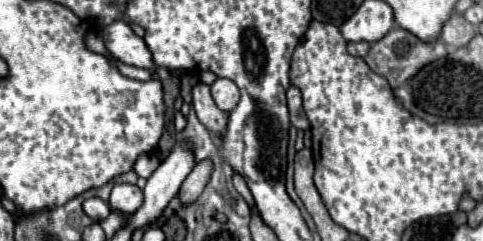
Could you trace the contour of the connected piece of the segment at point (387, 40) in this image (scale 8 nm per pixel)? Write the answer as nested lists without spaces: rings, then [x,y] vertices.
[[[392,29],[386,37],[382,37],[378,43],[374,43],[370,47],[370,51],[364,57],[364,61],[368,63],[368,67],[374,73],[386,77],[392,89],[396,89],[404,81],[408,81],[410,77],[414,77],[422,67],[430,65],[434,59],[442,59],[446,53],[448,53],[448,49],[446,49],[446,45],[442,41],[436,41],[436,45],[428,45],[428,43],[418,41],[414,35],[410,35],[404,29]]]

